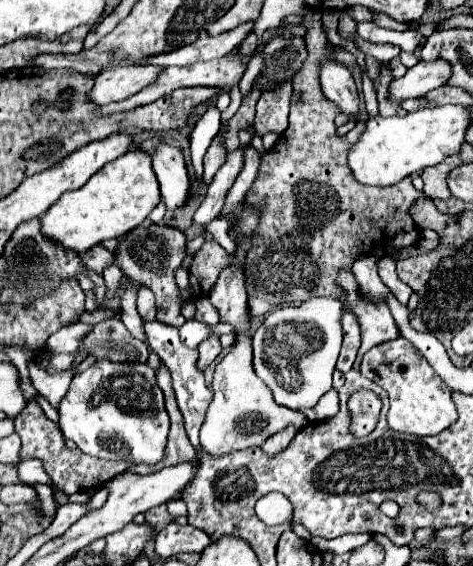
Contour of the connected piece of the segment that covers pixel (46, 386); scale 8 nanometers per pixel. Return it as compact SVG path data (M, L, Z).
M81 353L81 355L75 359L69 371L61 371L61 373L53 373L53 375L49 375L49 373L37 369L37 367L35 367L35 361L33 361L33 363L29 365L33 387L35 387L43 397L47 397L47 401L49 401L55 409L59 409L59 403L61 403L63 395L67 393L67 387L69 387L71 379L73 379L75 375L77 365L79 365L81 361L84 361L86 357L87 355L85 355L85 353Z

